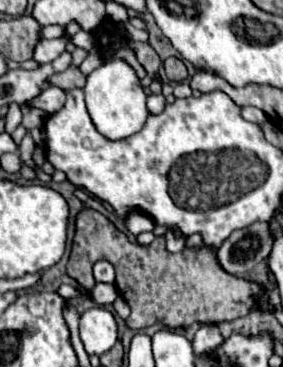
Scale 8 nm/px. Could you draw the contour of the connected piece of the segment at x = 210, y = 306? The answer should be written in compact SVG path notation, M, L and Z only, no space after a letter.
M84 209L76 219L76 235L72 255L68 261L68 275L90 291L92 257L106 259L116 269L118 293L126 299L132 313L126 321L132 329L144 329L162 321L166 327L180 329L192 323L222 323L234 321L256 309L256 297L264 295L264 287L256 281L234 277L218 265L216 249L200 245L198 249L186 247L180 253L166 251L164 237L156 237L150 245L130 243L128 237L114 227L102 213Z

